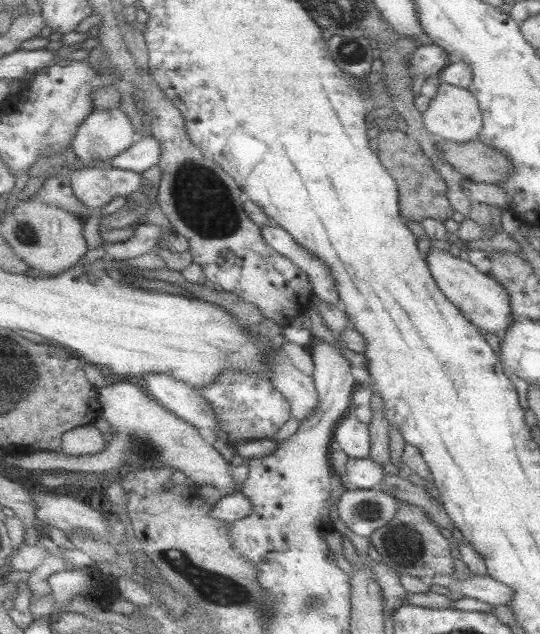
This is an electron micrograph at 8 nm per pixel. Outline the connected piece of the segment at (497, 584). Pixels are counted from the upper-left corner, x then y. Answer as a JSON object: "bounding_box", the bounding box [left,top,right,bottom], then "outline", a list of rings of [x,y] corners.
{"bounding_box":[429,574,515,605],"outline":[[[441,574],[429,579],[433,584],[459,592],[464,597],[475,598],[490,605],[508,605],[515,595],[510,585],[504,584],[490,575],[470,574],[462,578],[456,574]]]}

